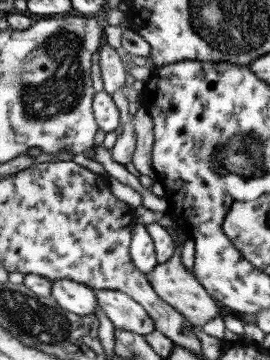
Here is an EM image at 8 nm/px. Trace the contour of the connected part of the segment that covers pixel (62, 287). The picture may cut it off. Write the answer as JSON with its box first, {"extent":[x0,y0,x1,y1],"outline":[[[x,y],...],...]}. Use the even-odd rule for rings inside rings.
{"extent":[50,279,97,316],"outline":[[[67,279],[51,282],[50,298],[65,311],[78,316],[92,313],[97,305],[94,290]]]}

